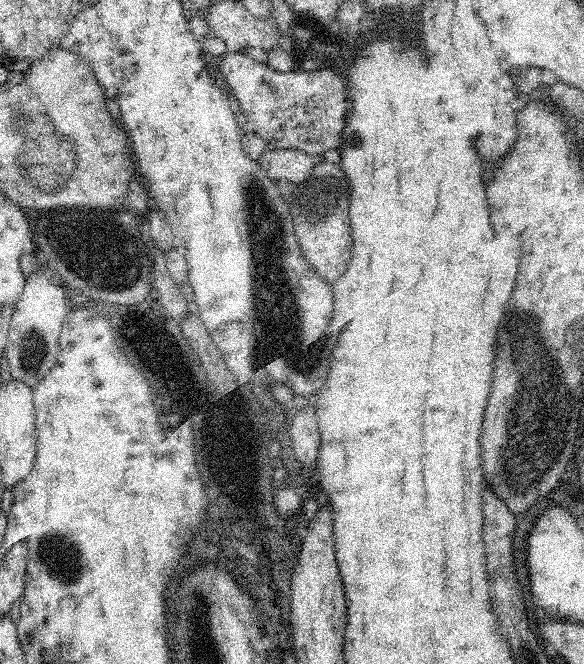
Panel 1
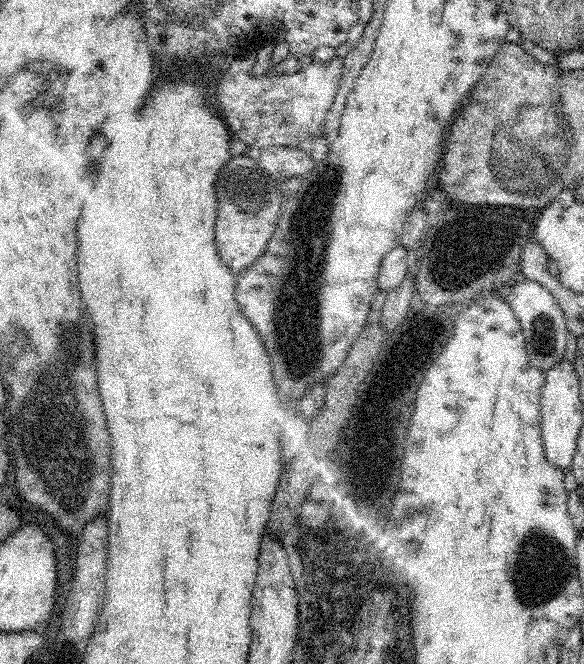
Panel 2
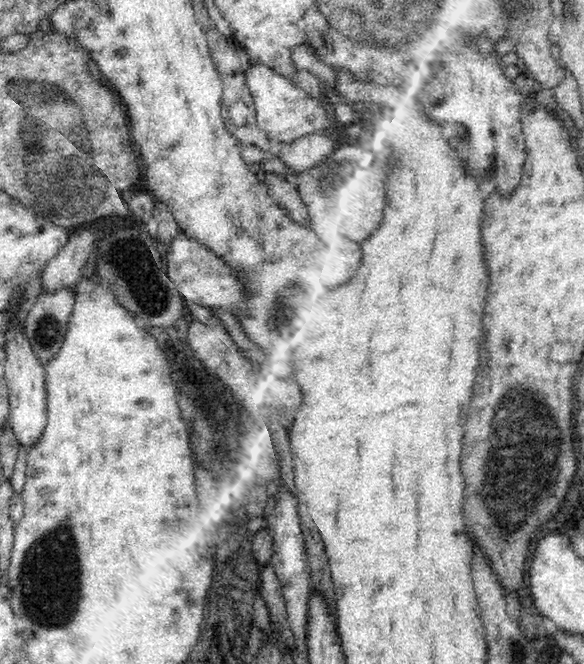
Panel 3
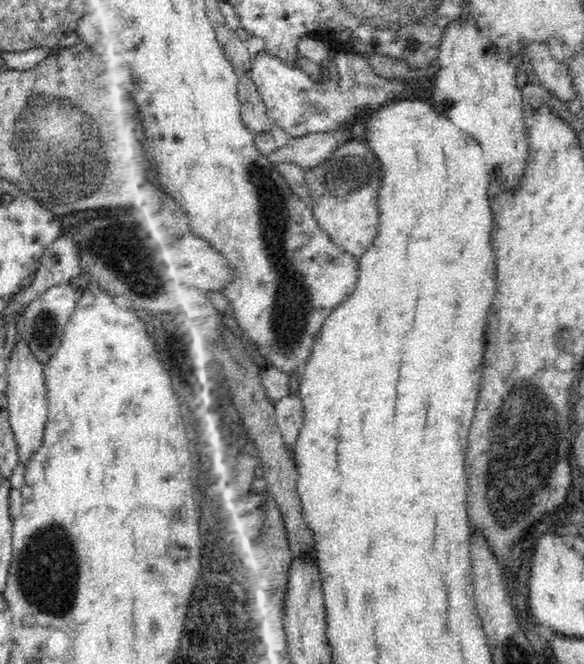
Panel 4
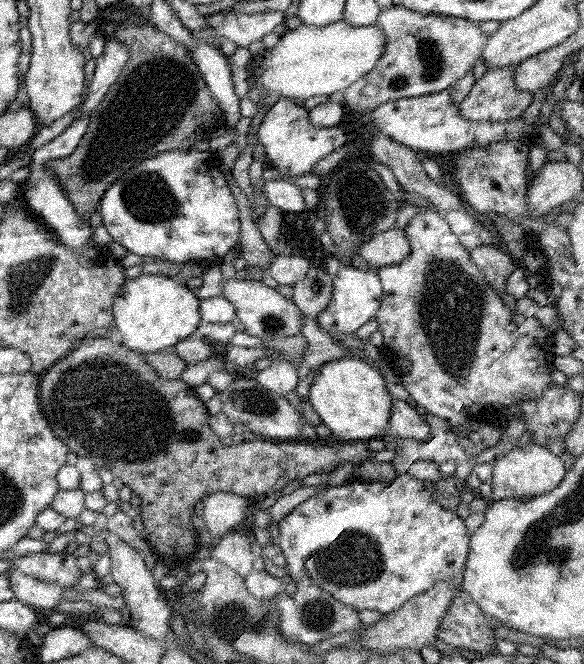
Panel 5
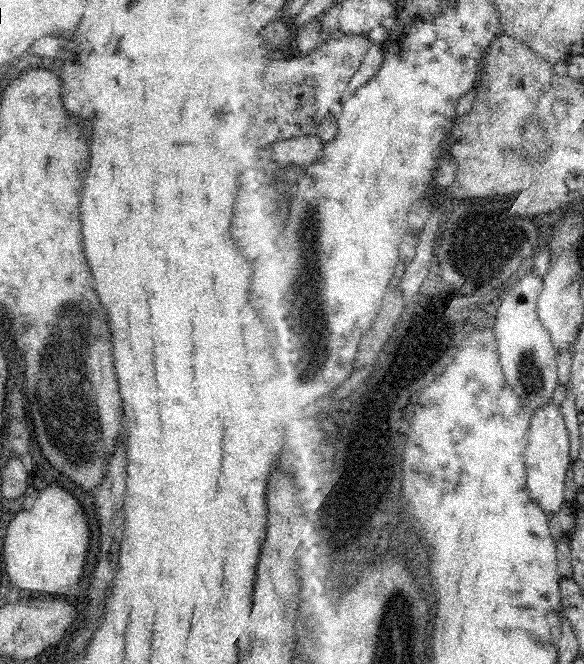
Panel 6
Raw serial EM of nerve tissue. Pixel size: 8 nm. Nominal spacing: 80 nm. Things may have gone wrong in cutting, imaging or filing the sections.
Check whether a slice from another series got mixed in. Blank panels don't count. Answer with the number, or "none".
5

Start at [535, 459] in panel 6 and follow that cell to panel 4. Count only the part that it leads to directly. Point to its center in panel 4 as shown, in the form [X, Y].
[27, 401]

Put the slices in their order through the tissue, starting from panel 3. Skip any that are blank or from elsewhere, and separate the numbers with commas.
3, 4, 2, 1, 6

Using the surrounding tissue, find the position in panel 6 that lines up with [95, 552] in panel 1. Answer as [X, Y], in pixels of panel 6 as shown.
[494, 578]

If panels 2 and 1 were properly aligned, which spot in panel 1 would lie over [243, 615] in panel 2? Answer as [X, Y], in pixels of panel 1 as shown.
[349, 612]

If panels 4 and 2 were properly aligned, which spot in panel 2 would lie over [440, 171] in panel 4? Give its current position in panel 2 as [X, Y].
[145, 184]

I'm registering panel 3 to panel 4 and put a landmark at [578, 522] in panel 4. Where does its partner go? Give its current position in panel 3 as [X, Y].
[576, 511]

